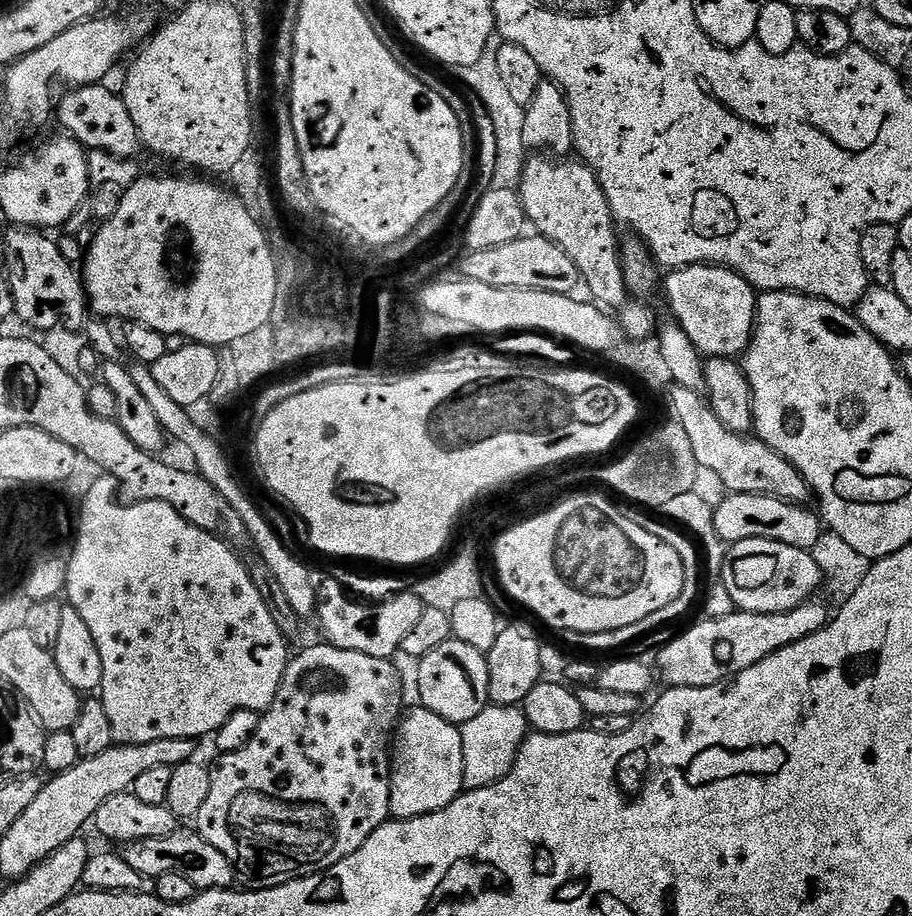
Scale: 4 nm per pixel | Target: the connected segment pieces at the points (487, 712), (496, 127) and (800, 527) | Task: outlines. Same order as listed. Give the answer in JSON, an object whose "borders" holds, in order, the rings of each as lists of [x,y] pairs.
{"borders":[[[[489,703],[488,707],[482,710],[482,714],[478,714],[478,718],[470,718],[470,722],[462,725],[460,733],[464,787],[470,789],[485,788],[509,776],[530,729],[528,720],[524,717],[523,707]]],[[[496,31],[492,32],[488,37],[482,56],[478,58],[477,62],[456,70],[456,76],[459,76],[474,92],[490,118],[494,136],[494,176],[489,183],[491,190],[516,188],[528,160],[528,149],[523,141],[525,107],[516,102],[511,93],[508,93],[507,85],[503,84],[503,79],[499,76],[497,56],[502,44],[503,40],[500,34]]],[[[758,494],[725,495],[725,500],[715,505],[714,530],[723,538],[725,545],[731,546],[746,538],[766,538],[770,542],[782,542],[786,546],[810,550],[818,542],[822,533],[822,520],[811,507],[792,504],[773,496]]]]}

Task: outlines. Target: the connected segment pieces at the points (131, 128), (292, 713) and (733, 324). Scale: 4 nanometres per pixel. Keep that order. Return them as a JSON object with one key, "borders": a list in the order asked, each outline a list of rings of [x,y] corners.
{"borders":[[[[103,83],[82,84],[73,87],[64,97],[59,97],[54,108],[54,116],[67,135],[72,136],[85,148],[96,152],[109,152],[120,160],[128,160],[142,152],[138,126],[134,126],[134,118],[130,118],[130,110],[126,110],[123,95],[104,88]]],[[[319,642],[313,648],[300,652],[288,661],[288,668],[284,671],[282,682],[278,686],[278,694],[274,694],[274,702],[264,709],[258,730],[254,730],[254,738],[242,746],[242,750],[223,753],[219,757],[220,765],[211,769],[212,781],[210,782],[210,795],[202,810],[194,817],[195,831],[200,833],[210,846],[222,850],[226,858],[234,865],[237,873],[249,880],[249,885],[262,888],[273,888],[279,884],[285,884],[291,880],[301,880],[304,876],[312,876],[315,872],[324,872],[330,866],[342,862],[378,826],[390,816],[390,786],[392,785],[392,762],[390,759],[390,745],[394,740],[396,725],[400,722],[404,704],[404,688],[400,685],[400,676],[396,673],[395,663],[392,660],[382,658],[370,658],[370,654],[358,654],[354,650],[342,650],[327,642]]],[[[692,264],[688,268],[677,268],[667,273],[662,284],[662,296],[668,299],[671,319],[686,330],[692,345],[705,358],[740,358],[752,341],[752,330],[756,326],[757,289],[746,278],[732,269],[715,264]]]]}

